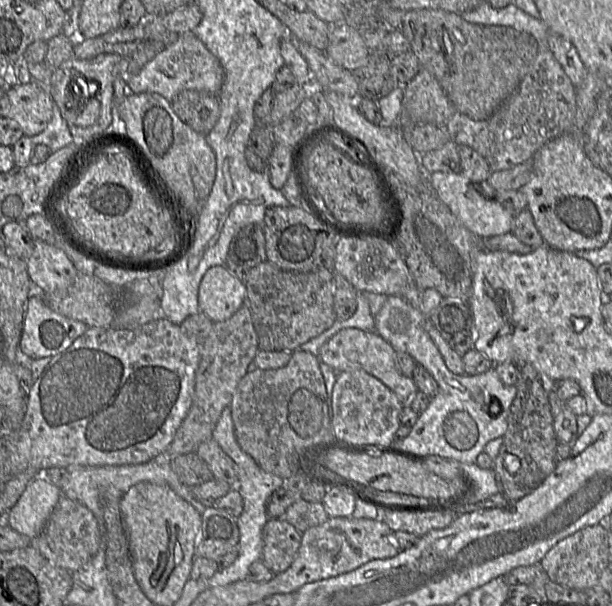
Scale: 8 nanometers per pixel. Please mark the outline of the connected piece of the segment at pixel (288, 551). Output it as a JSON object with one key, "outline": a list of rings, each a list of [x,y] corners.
{"outline":[[[269,518],[262,530],[262,561],[274,574],[293,563],[302,540],[300,533],[284,518]]]}

